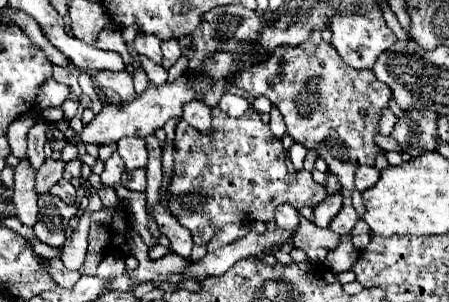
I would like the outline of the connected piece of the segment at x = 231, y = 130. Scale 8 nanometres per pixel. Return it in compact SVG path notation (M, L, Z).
M212 108L214 132L210 136L200 134L184 120L176 126L174 176L168 194L180 198L168 198L168 202L172 216L192 232L194 244L206 246L228 222L270 222L280 204L314 208L326 198L326 188L316 184L310 172L288 172L282 142L272 136L268 124L260 120L254 108L240 118L216 114L216 110L218 108Z

